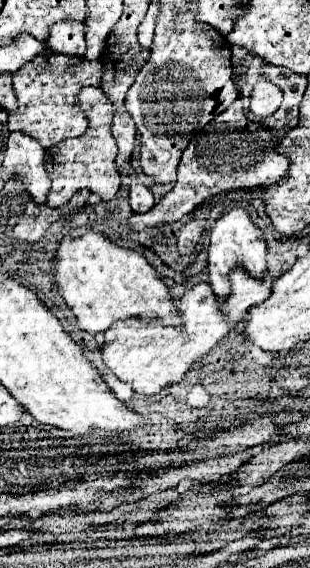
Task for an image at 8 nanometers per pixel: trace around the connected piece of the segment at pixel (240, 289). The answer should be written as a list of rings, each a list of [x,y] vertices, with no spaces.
[[[242,267],[230,271],[230,295],[220,301],[218,295],[210,289],[208,283],[200,281],[184,291],[178,299],[178,311],[182,325],[162,325],[160,319],[142,319],[142,317],[128,317],[124,321],[116,321],[106,333],[106,341],[101,347],[105,365],[112,369],[112,373],[124,381],[132,383],[134,391],[140,395],[154,395],[168,383],[178,383],[186,371],[206,357],[210,349],[220,343],[230,331],[238,327],[246,309],[266,301],[272,295],[272,279],[264,275],[262,279],[250,277],[250,273]]]

